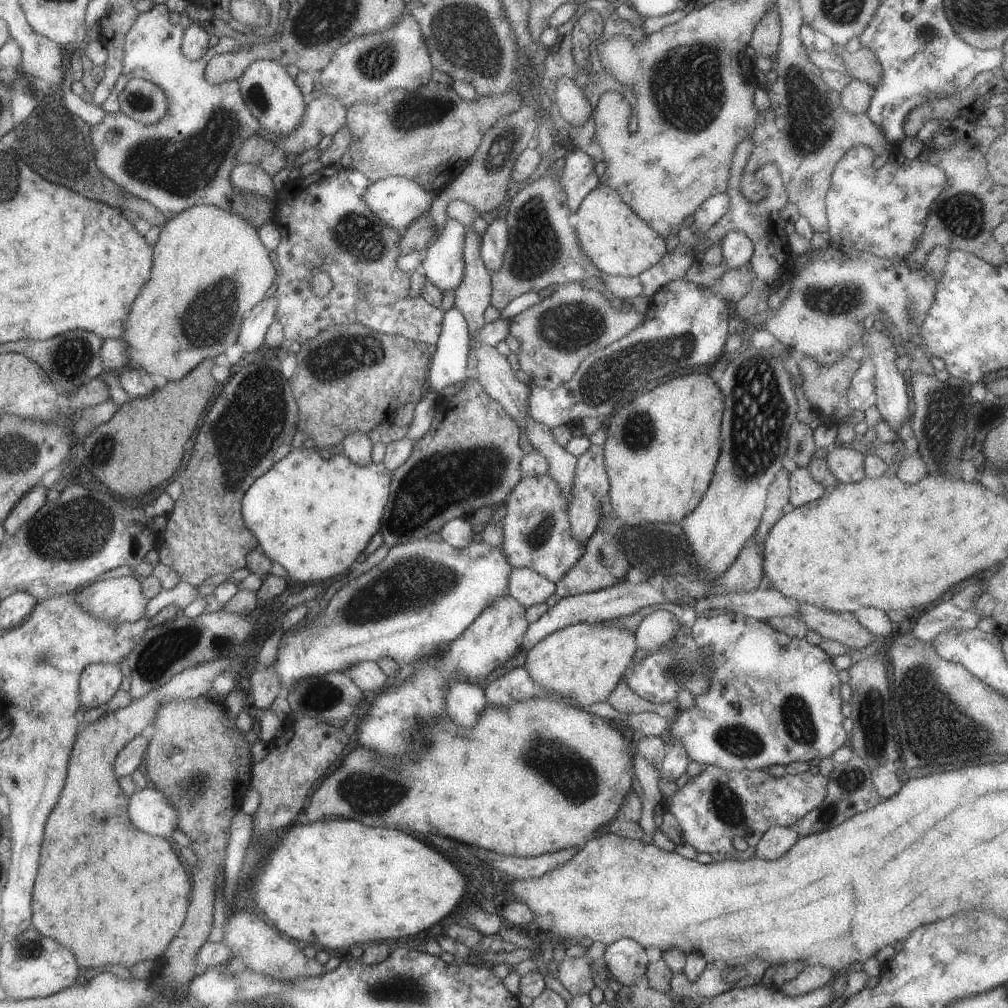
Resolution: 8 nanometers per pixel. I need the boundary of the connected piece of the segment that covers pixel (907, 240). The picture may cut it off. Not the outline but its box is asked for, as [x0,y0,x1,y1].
[824,145,945,260]

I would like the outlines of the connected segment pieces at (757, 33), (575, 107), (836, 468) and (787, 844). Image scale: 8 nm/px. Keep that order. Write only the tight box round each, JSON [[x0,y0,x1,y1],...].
[[748,6,780,59],[555,76,592,128],[825,446,865,483],[753,826,799,860]]

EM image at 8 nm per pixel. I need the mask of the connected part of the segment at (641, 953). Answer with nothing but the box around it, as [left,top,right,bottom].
[602,938,648,988]

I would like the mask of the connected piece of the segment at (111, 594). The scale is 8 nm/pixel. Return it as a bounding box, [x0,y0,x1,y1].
[75,576,148,623]

